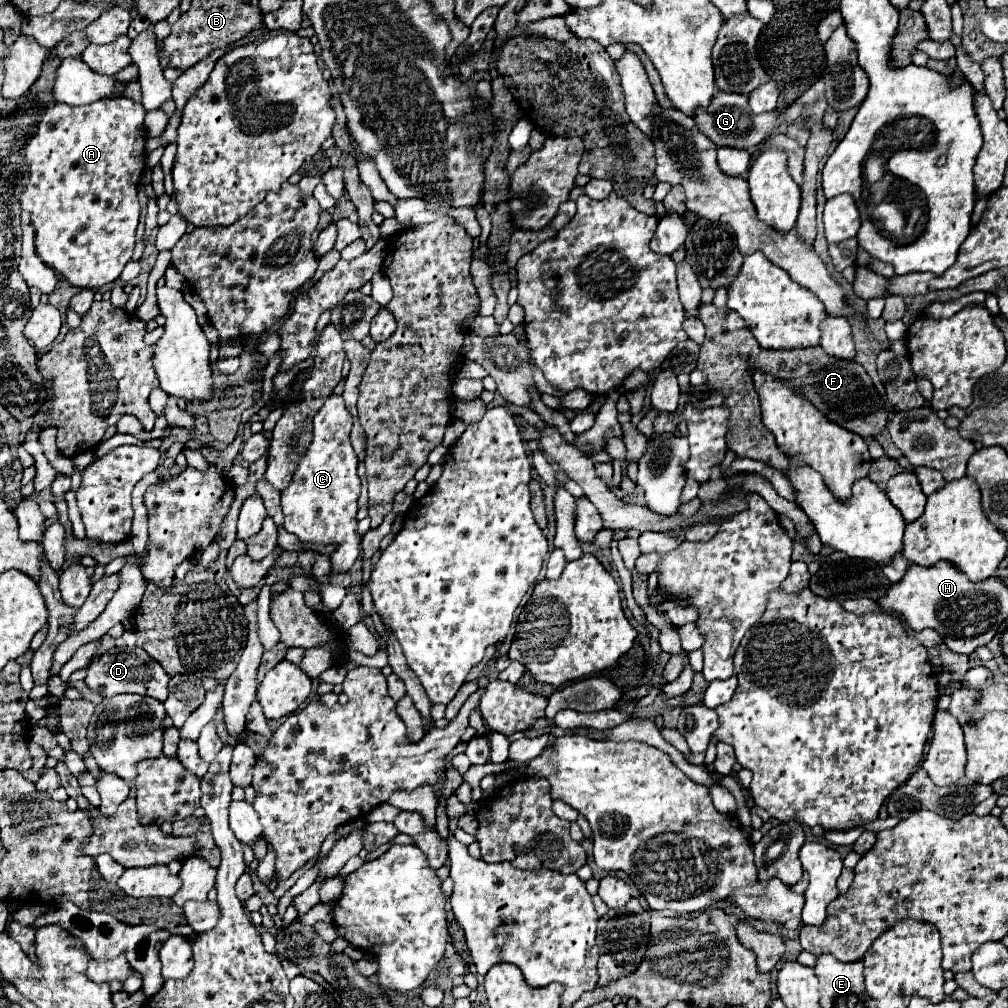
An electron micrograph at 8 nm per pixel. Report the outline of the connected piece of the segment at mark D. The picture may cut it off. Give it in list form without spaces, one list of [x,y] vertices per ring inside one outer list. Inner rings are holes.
[[[115,646],[105,654],[97,656],[87,666],[87,678],[85,678],[85,684],[105,698],[131,692],[131,694],[145,694],[161,702],[167,698],[167,682],[169,674],[143,648],[133,648],[129,652],[125,646]]]

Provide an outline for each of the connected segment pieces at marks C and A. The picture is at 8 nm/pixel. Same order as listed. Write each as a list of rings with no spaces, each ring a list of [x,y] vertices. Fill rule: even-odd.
[[[331,394],[325,404],[319,408],[319,412],[313,418],[313,440],[311,446],[305,452],[305,458],[301,460],[299,468],[293,474],[291,484],[281,492],[281,508],[285,514],[285,530],[295,534],[303,542],[315,542],[315,544],[335,544],[337,548],[329,556],[332,571],[346,572],[355,564],[355,560],[361,554],[361,536],[357,534],[357,496],[361,488],[361,480],[357,476],[357,456],[349,440],[351,432],[351,414],[343,404],[343,398],[339,394]]]
[[[125,96],[103,98],[87,106],[56,102],[53,108],[45,108],[37,134],[25,148],[31,178],[21,196],[21,208],[31,214],[39,258],[73,286],[99,290],[117,280],[123,266],[131,260],[135,248],[135,230],[141,216],[137,184],[147,162],[147,132],[143,118],[143,104]]]

